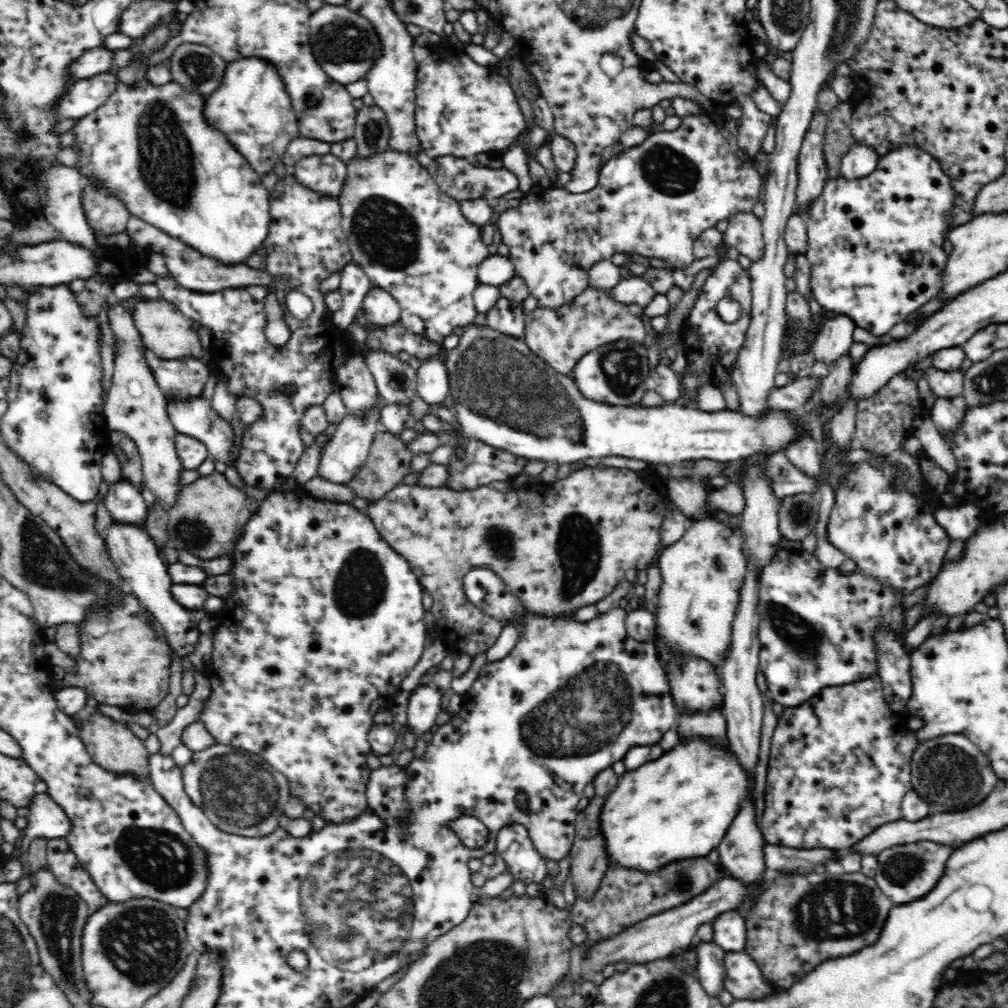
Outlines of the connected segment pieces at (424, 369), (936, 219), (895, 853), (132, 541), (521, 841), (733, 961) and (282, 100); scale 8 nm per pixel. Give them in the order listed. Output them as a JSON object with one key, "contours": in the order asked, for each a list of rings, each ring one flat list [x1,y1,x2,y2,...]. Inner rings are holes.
{"contours":[[[428,358,421,362,417,370,418,396,428,405,444,401,450,388,447,367,438,358]],[[914,144,884,154,874,172,864,178,846,180,839,175,829,179,805,217,808,248,804,254,811,266,809,283,822,310,846,315,857,327,881,336,935,298,943,286,942,271,948,258,943,244,947,232,954,228,949,216,955,203,954,186,939,161]],[[916,842,888,848,877,855,878,868,874,880,882,893,890,897,895,905,918,900,936,887,944,875,946,861,951,858,956,849,958,846,954,848,952,845,945,846,934,842]],[[112,520,109,534,104,538,110,561,116,565,116,571,121,578,132,587,132,594,143,604,143,607,150,610,152,617,158,620,167,636,167,644,173,654,177,656,177,664,183,658,192,654,198,638,200,638,200,621,205,617,206,612,201,610,193,612,176,603,170,588,173,584,170,573,167,571,166,559,156,546,152,537,145,531,144,526,135,524,118,524]],[[512,824,499,830,494,855,502,857,514,881,520,880,526,886,533,882,543,883,549,874,546,860,538,853,522,824]],[[744,951,725,952,724,988,738,1000,762,1000,779,988,762,977,760,967]],[[248,57,227,63,226,70,220,86,206,96,204,100,204,119,210,122,212,127,218,127,236,151,252,165,252,168,260,174,268,174,277,162,283,160,283,154,288,144,292,140,301,138,299,132,298,119,292,108,292,101,288,96,288,91,284,87,284,81,280,79,280,74,272,63,264,62,258,57]]]}

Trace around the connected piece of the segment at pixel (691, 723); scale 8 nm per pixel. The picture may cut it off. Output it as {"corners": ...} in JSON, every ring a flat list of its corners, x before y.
{"corners":[[714,707,705,713,702,711,679,713,677,731,681,739,703,736,721,746,728,746,726,719,722,716,720,707]]}

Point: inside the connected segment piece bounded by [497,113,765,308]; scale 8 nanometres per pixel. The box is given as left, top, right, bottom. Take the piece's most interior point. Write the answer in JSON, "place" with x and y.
{"place":[654,199]}

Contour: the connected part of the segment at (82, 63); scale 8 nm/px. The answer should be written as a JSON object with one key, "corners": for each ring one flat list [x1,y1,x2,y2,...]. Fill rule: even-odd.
{"corners":[[103,46,87,50,82,56,79,56,76,62,71,64,69,74,77,81,96,76,100,72,109,72,115,69,113,56,114,51]]}

